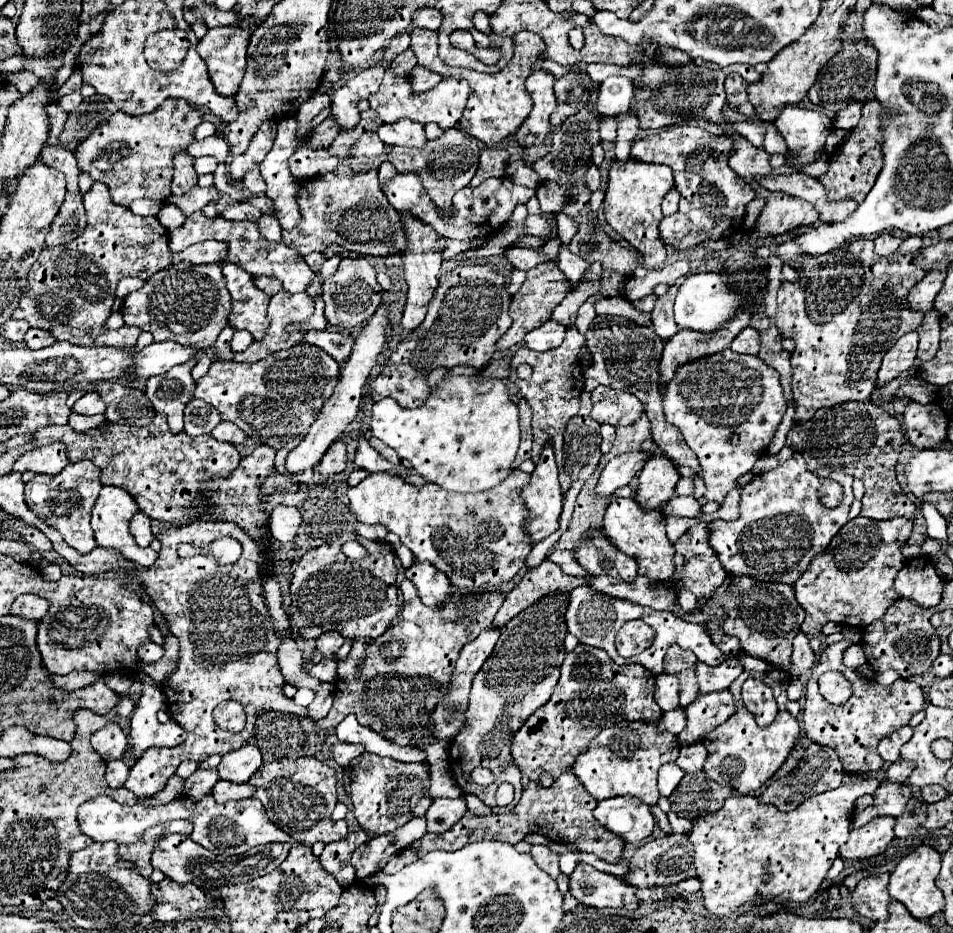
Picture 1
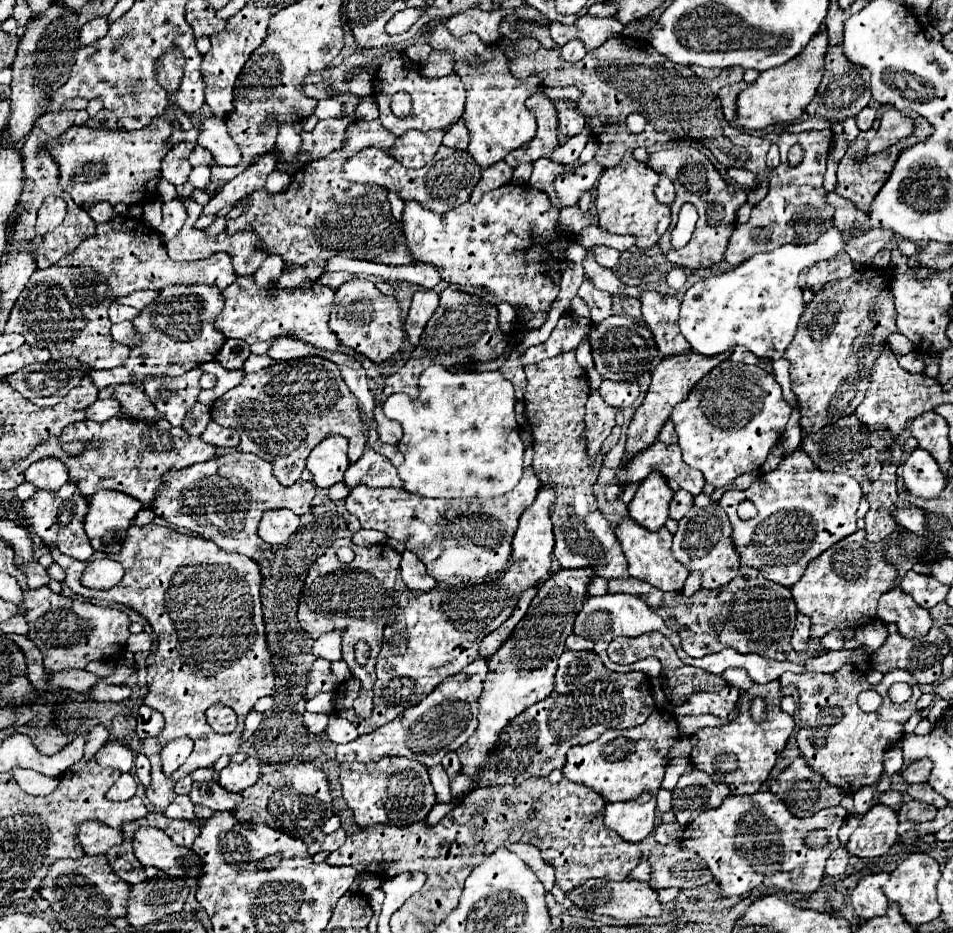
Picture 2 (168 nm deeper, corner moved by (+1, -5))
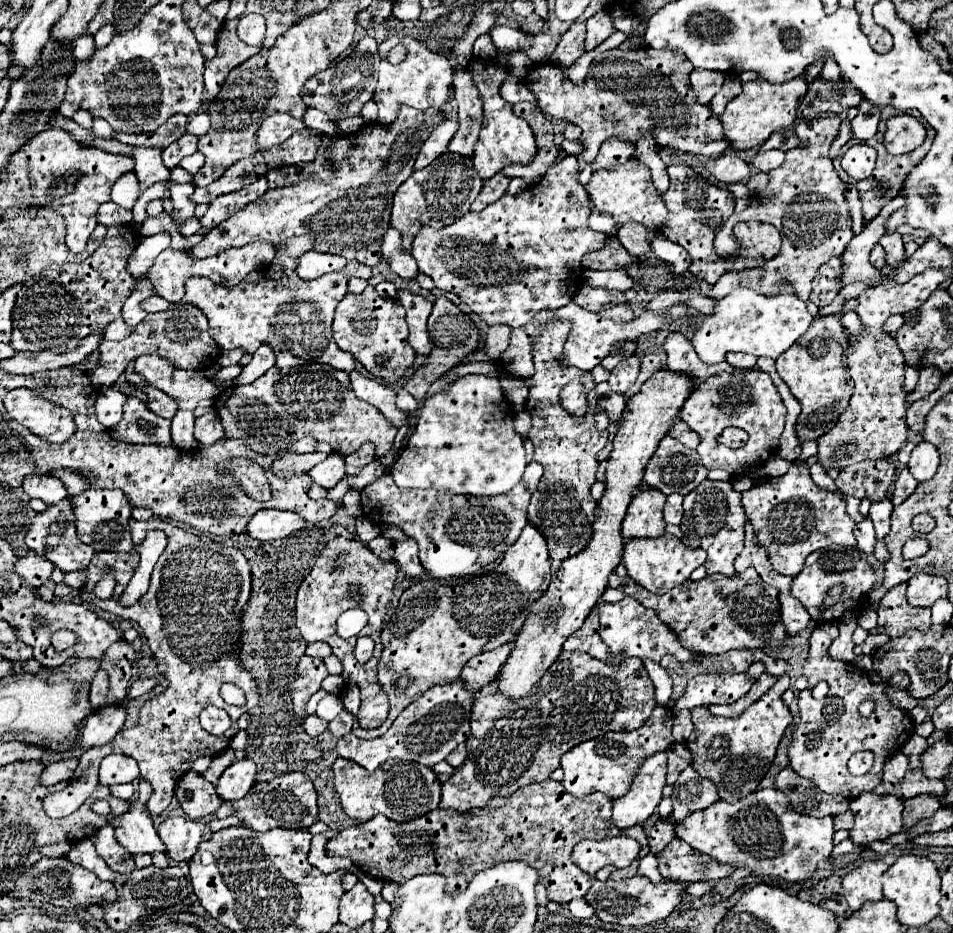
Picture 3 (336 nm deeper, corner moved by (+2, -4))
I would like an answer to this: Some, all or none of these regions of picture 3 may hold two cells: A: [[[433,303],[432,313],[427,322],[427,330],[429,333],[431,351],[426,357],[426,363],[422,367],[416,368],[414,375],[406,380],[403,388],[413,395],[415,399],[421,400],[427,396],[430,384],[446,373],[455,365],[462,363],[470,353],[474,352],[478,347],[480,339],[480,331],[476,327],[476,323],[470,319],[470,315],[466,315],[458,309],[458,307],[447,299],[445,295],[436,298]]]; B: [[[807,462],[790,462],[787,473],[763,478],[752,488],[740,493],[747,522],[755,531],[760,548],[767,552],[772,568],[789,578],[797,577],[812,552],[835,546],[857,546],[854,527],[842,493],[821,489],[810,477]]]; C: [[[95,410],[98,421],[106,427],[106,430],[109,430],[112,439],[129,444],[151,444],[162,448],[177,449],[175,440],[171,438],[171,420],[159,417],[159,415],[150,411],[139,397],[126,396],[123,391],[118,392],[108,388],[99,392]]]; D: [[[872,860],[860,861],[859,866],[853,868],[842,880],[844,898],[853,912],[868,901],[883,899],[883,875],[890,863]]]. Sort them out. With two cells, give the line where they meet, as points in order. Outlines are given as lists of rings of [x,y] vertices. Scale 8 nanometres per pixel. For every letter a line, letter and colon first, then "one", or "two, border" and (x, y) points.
A: one
B: one
C: two, border (127, 396), (122, 406), (121, 419), (108, 429)
D: one

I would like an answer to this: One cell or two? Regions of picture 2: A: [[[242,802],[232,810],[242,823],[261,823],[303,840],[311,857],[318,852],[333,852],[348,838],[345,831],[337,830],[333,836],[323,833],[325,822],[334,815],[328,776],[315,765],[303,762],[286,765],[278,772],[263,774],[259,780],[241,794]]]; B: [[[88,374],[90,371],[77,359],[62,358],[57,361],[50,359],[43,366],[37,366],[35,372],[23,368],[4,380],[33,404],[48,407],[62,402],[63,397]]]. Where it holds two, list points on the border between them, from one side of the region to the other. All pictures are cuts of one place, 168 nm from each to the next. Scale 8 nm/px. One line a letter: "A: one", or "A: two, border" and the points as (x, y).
A: one
B: one

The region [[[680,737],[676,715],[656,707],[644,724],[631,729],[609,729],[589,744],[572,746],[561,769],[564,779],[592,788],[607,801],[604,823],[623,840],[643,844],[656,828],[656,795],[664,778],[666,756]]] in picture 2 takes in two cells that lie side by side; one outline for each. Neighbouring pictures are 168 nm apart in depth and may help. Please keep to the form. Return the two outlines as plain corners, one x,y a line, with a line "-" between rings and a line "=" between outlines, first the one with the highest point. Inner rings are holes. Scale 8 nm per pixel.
656,707
644,724
631,729
609,729
597,740
589,744
572,746
566,754
566,764
561,769
564,779
592,788
609,802
628,802
637,795
651,792
657,795
664,778
667,765
666,756
673,747
677,737
680,737
676,715
664,707
=
645,792
628,802
609,802
604,823
623,840
643,844
656,828
656,795

